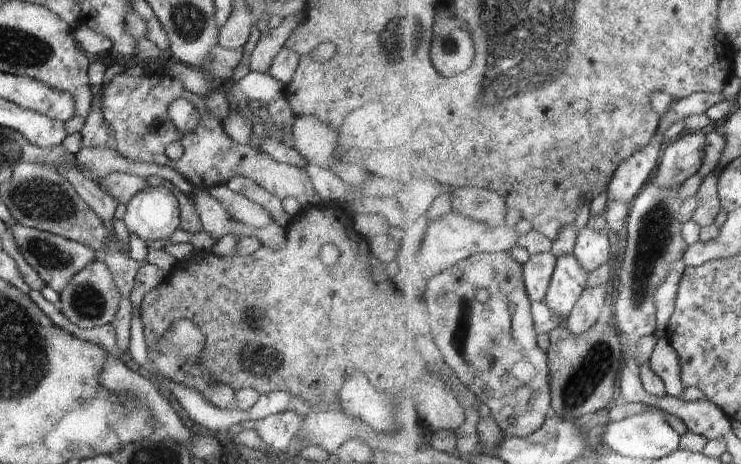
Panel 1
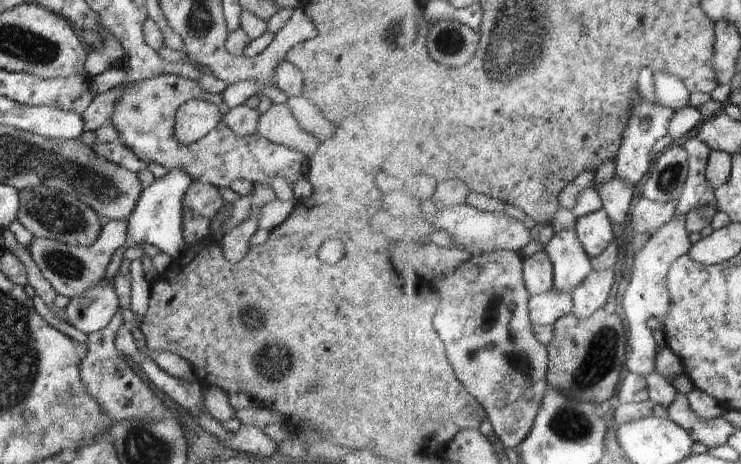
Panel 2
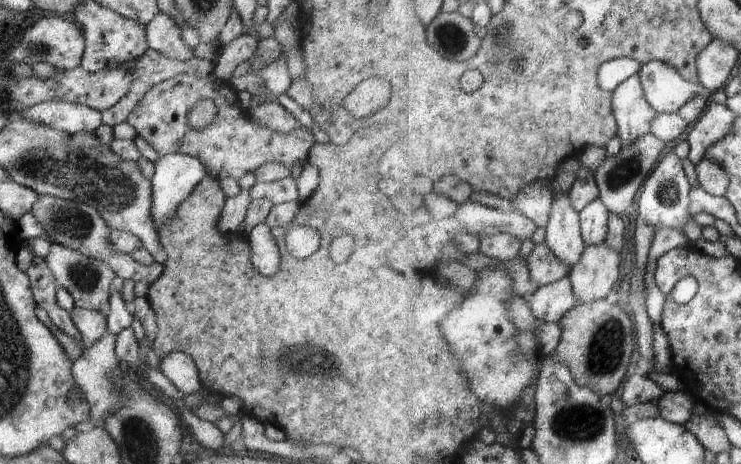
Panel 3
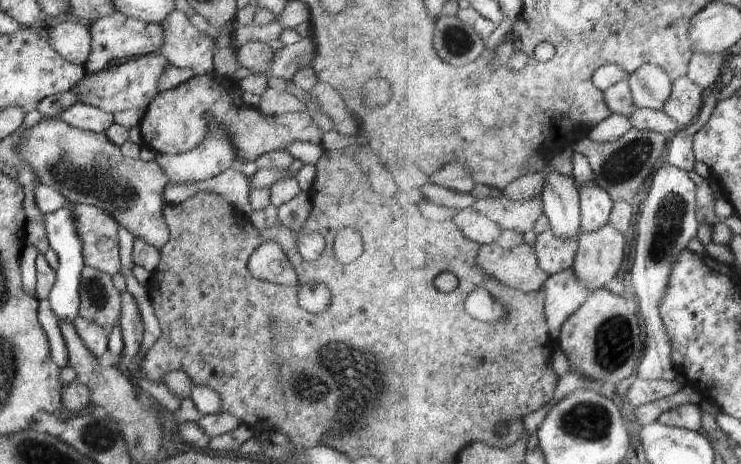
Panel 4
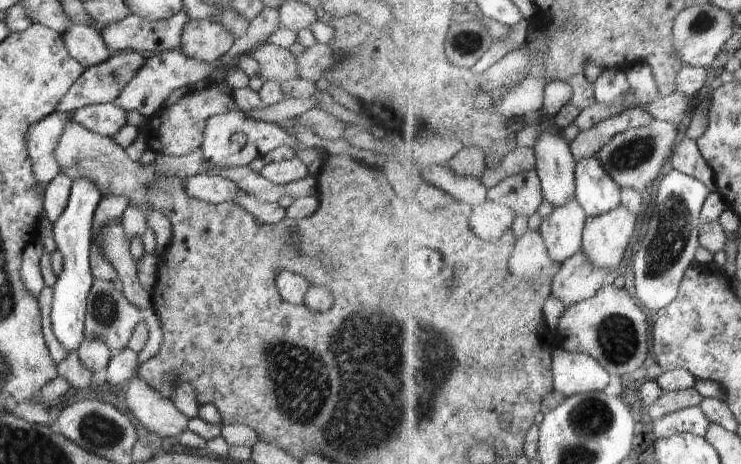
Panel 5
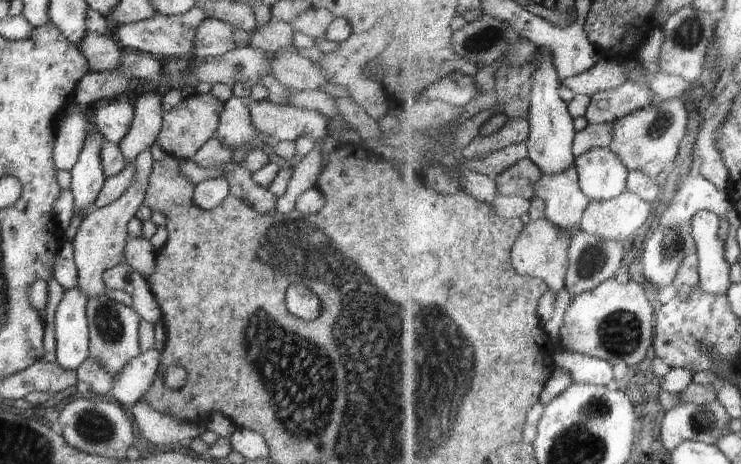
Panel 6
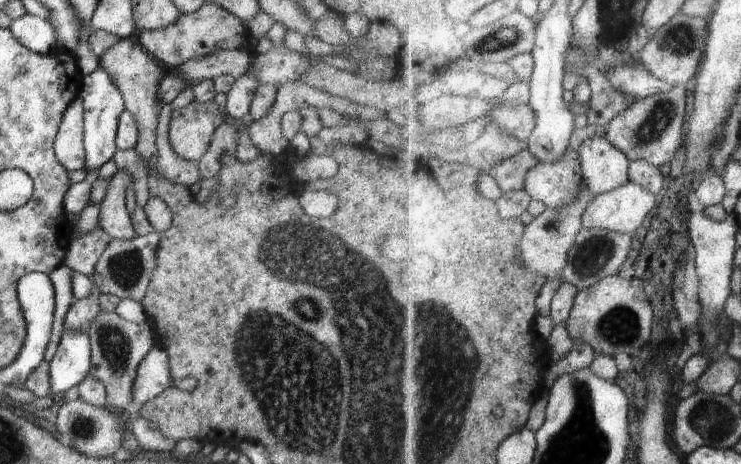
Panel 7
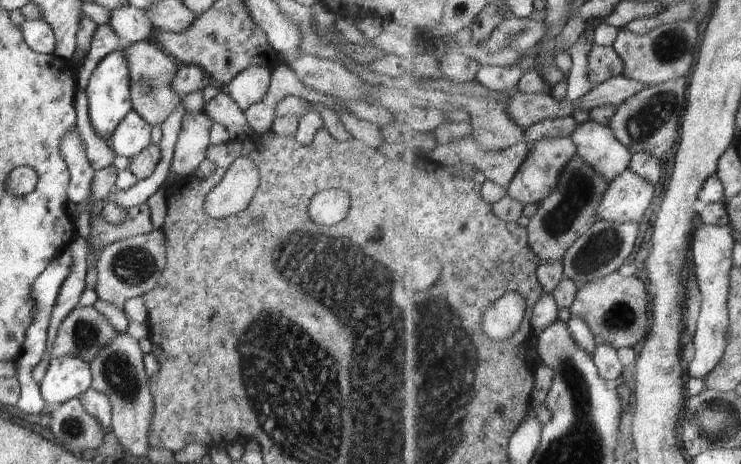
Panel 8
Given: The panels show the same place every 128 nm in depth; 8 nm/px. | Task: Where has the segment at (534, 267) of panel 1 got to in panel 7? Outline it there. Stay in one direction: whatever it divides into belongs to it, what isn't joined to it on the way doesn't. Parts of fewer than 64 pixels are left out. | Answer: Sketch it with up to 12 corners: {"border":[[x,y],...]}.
{"border":[[581,152],[540,162],[524,190],[556,207],[585,184]]}

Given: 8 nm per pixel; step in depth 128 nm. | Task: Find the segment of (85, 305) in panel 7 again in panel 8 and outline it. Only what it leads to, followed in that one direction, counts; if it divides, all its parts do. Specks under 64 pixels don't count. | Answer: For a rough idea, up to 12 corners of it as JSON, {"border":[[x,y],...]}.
{"border":[[93,306],[76,307],[48,356],[90,363],[118,333]]}

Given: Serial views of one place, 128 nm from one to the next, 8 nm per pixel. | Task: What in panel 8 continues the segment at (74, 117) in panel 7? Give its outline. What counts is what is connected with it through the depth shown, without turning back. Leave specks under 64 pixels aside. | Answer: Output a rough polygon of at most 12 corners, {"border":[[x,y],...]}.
{"border":[[79,130],[62,136],[59,146],[71,176],[67,200],[94,197],[95,170]]}

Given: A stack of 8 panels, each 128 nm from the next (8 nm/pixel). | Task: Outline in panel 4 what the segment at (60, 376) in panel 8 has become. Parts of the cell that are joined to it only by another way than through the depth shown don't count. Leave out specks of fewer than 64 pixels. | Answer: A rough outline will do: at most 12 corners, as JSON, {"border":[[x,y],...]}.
{"border":[[71,204],[44,215],[59,258],[49,303],[57,320],[79,315],[85,265]]}

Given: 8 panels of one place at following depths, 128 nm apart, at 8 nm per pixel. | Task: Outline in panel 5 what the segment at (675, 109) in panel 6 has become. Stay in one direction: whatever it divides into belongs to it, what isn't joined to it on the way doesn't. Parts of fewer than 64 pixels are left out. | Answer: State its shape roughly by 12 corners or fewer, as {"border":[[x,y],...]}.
{"border":[[656,119],[596,154],[625,191],[672,160],[678,127]]}

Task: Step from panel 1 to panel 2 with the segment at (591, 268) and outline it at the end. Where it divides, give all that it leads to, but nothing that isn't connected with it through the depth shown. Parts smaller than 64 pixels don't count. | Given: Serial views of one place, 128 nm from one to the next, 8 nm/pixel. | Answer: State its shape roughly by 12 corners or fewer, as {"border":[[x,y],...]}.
{"border":[[604,208],[576,226],[591,259],[614,244],[618,229]]}

